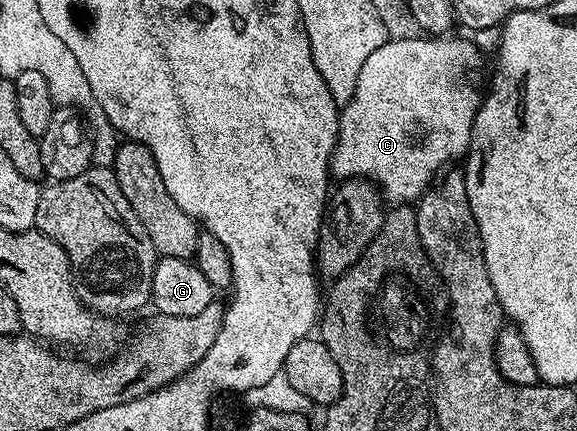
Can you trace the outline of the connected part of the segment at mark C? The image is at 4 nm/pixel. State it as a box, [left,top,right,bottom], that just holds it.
[330,35,484,205]

